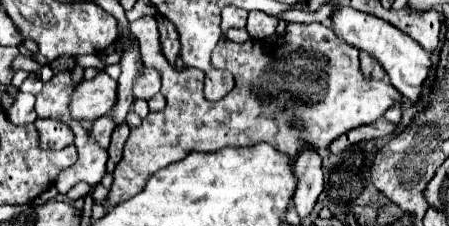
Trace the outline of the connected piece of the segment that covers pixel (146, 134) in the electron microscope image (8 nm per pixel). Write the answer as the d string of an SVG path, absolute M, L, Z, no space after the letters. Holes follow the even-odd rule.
M152 16L132 22L130 34L140 40L144 64L160 72L160 92L168 102L164 110L150 112L142 120L140 128L130 132L130 138L124 146L124 156L114 170L108 200L110 206L136 196L156 170L182 160L188 156L188 152L218 152L228 146L250 148L266 142L292 160L302 144L310 144L318 150L326 148L340 134L382 118L382 114L394 102L402 100L402 94L386 80L366 80L360 74L358 50L338 38L334 30L318 22L288 24L286 46L280 50L280 58L266 56L256 40L236 44L222 36L212 52L212 64L232 72L236 86L218 102L206 100L202 70L176 70L172 64L168 64L160 50L160 34ZM270 72L272 92L270 98L266 98L266 94L262 94L262 90L254 90L254 86L262 86ZM296 126L304 126L306 130L300 132Z

